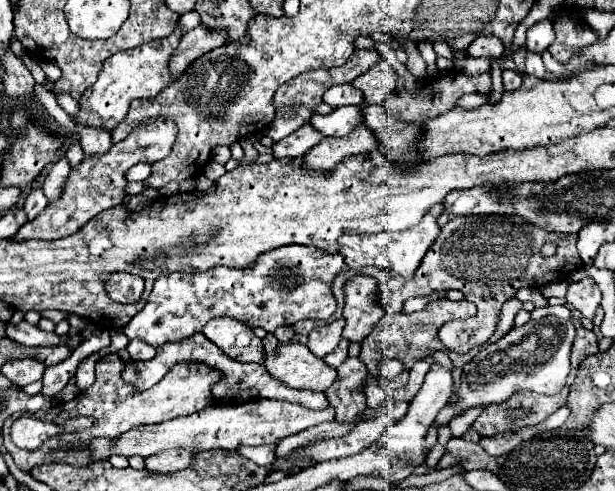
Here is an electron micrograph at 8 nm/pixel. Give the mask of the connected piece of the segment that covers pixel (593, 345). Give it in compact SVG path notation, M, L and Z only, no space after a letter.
M576 328L576 338L572 342L572 368L568 374L568 380L576 378L576 366L580 364L582 358L590 356L590 354L598 354L598 338L592 330L586 328Z

